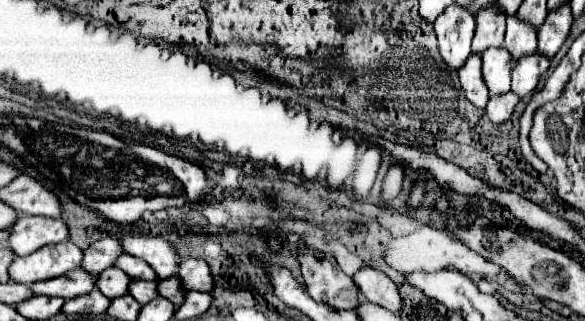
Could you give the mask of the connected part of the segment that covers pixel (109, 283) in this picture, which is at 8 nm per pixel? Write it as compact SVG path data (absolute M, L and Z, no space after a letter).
M108 268L98 276L96 286L100 288L100 292L104 296L108 296L110 300L128 294L128 286L130 286L130 278L128 274L122 274L122 270L116 268Z

